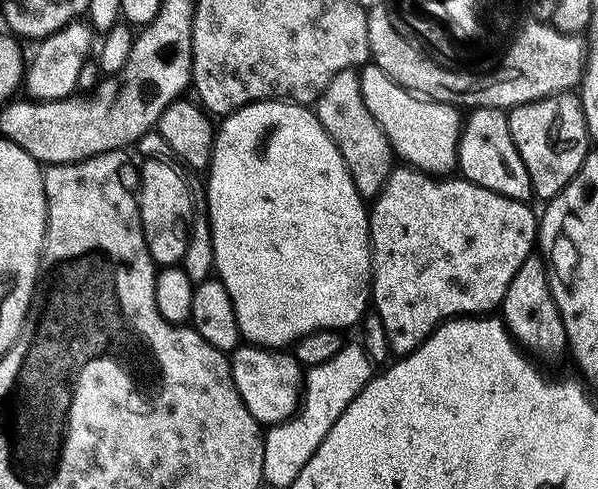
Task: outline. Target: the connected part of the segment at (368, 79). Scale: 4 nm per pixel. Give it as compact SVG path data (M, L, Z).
M374 62L362 69L361 94L365 98L365 106L369 106L369 114L377 118L381 130L385 130L389 138L391 149L404 165L440 178L450 177L458 169L459 139L465 116L455 105L416 96L393 82L393 78L389 78L389 74Z

